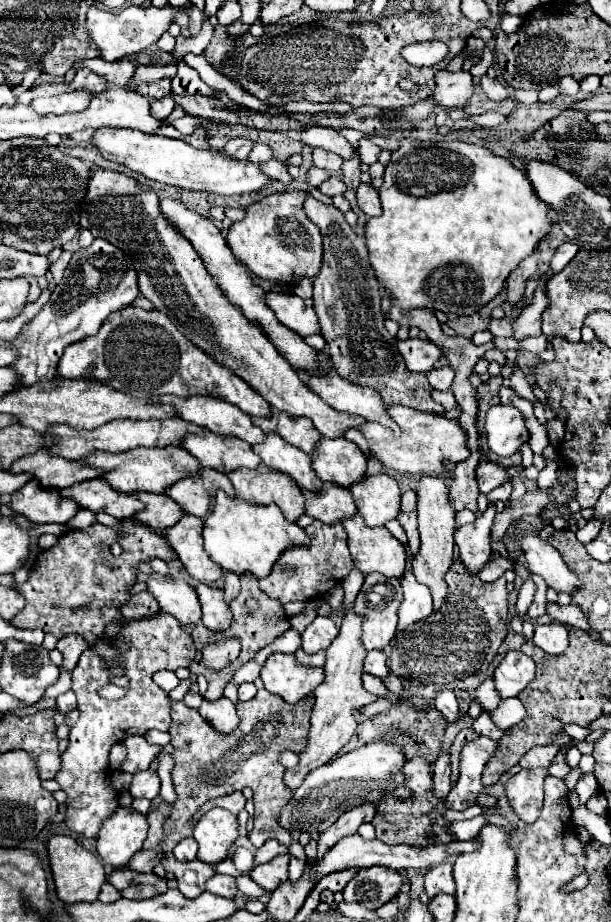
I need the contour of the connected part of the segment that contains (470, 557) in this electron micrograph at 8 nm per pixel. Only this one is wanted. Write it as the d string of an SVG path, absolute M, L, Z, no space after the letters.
M490 504L482 516L476 518L474 524L466 524L456 530L454 540L458 548L458 558L466 566L470 574L478 574L484 564L492 556L492 546L490 546L490 528L496 516L496 508Z

